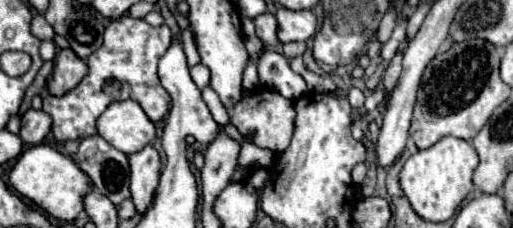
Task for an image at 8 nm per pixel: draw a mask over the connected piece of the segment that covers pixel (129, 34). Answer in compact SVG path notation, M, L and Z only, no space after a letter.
M134 17L114 19L104 31L102 47L98 51L94 51L94 55L90 55L90 59L88 59L88 75L72 91L64 93L62 97L54 97L54 95L44 97L44 111L52 117L52 133L54 133L56 141L66 143L66 141L74 141L74 139L84 139L84 137L96 135L98 133L98 129L96 129L98 117L106 111L108 105L112 105L116 101L122 101L122 99L136 99L142 105L142 109L148 115L152 115L152 121L160 121L170 109L170 95L160 85L156 69L158 69L160 57L166 53L170 43L172 43L170 29L166 25L156 29L156 27L148 25L144 19L134 19Z

